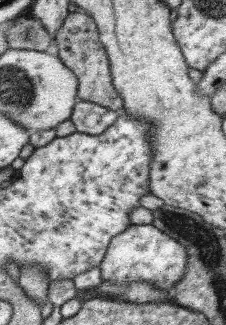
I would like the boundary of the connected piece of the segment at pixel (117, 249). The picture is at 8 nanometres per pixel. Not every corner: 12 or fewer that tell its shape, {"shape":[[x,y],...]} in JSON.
{"shape":[[152,223],[111,241],[102,279],[174,291],[190,252]]}

